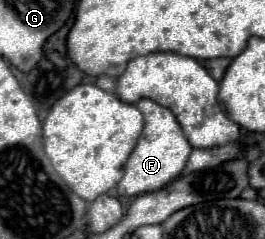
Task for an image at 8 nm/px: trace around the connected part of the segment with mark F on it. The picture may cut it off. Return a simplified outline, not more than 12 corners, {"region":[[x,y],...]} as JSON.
{"region":[[150,99],[136,107],[144,131],[120,197],[162,189],[190,157],[174,113]]}

